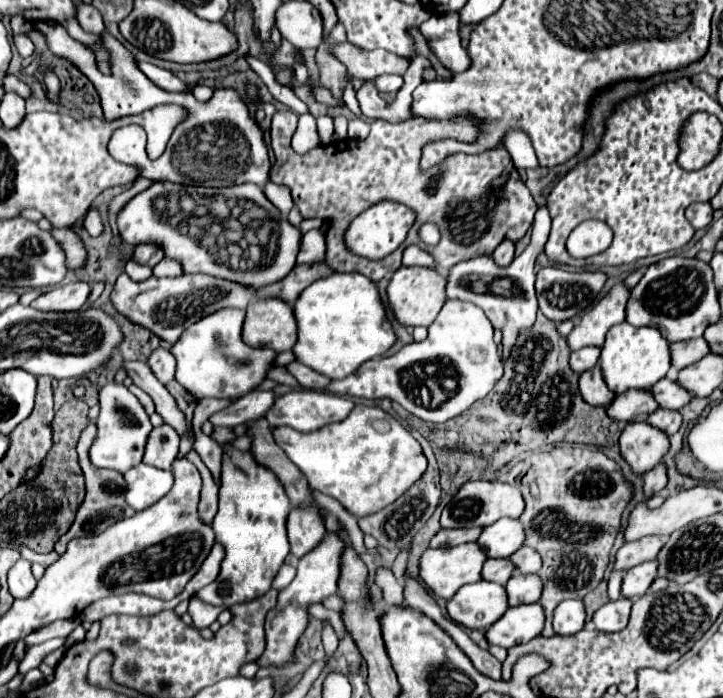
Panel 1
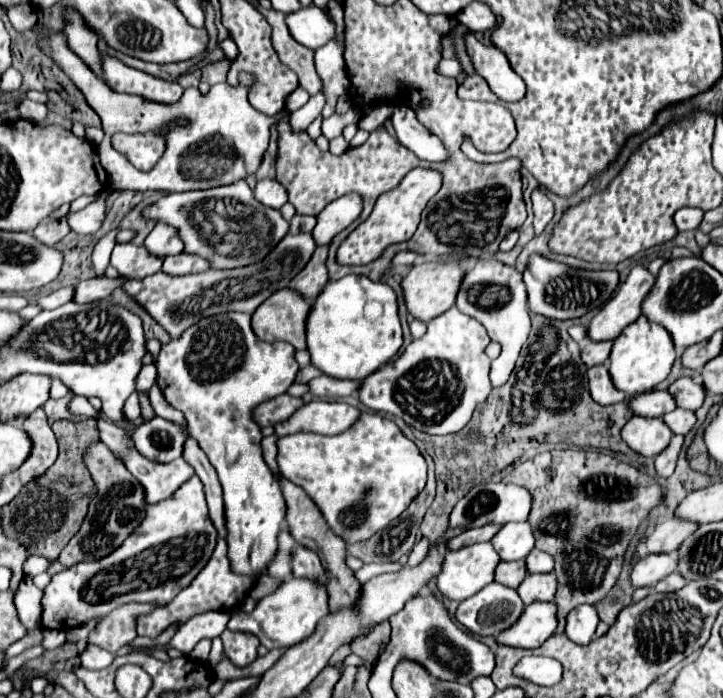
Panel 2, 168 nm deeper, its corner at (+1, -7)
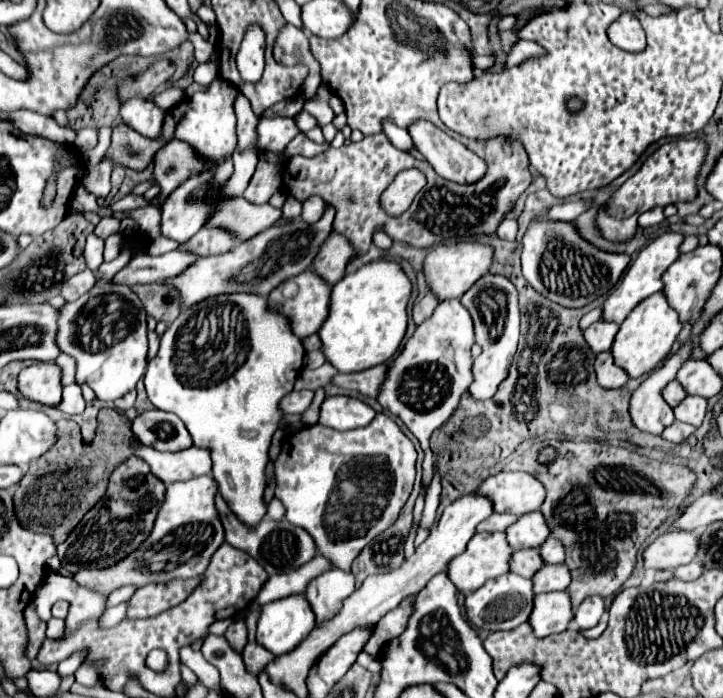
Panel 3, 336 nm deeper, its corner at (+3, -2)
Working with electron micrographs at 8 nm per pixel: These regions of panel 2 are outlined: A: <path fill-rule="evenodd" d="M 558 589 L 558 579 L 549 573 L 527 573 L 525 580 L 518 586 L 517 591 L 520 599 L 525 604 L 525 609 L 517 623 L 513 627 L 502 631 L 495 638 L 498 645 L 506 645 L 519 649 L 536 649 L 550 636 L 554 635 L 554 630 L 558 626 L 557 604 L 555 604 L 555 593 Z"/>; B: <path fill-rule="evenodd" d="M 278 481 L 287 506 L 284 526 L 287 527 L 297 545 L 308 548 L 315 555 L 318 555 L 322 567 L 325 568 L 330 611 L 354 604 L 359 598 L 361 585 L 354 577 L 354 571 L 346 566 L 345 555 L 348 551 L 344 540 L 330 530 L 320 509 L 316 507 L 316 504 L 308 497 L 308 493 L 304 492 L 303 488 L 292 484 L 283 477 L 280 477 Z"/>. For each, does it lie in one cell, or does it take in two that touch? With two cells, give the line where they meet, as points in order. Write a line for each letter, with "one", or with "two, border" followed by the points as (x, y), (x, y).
A: two, border (554, 601), (538, 600), (525, 605)
B: one

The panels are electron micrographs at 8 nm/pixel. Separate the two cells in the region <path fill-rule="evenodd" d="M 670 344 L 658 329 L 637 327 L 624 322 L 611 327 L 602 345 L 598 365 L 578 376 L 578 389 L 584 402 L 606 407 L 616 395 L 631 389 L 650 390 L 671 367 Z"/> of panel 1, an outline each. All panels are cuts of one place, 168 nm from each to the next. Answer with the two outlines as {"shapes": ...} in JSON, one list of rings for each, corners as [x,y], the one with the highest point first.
{"shapes":[[[[624,322],[611,327],[607,332],[598,365],[601,367],[605,384],[616,395],[631,389],[650,390],[665,378],[672,366],[670,344],[654,327],[638,328]]],[[[600,365],[578,376],[578,389],[583,401],[592,407],[606,407],[616,396],[605,384]]]]}

